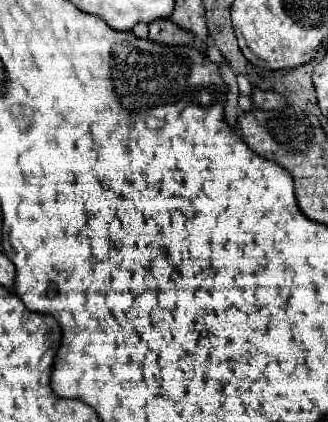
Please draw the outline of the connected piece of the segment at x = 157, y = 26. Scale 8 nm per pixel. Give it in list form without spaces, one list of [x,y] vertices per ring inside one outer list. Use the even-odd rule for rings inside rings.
[[[162,18],[162,20],[154,20],[150,22],[150,36],[152,42],[160,42],[160,44],[194,44],[194,34],[190,34],[188,30],[180,28],[176,22],[172,22],[170,18]]]

